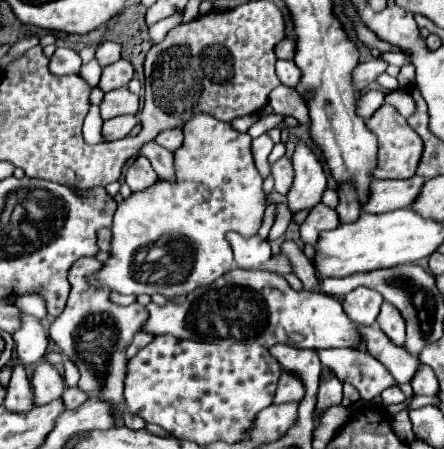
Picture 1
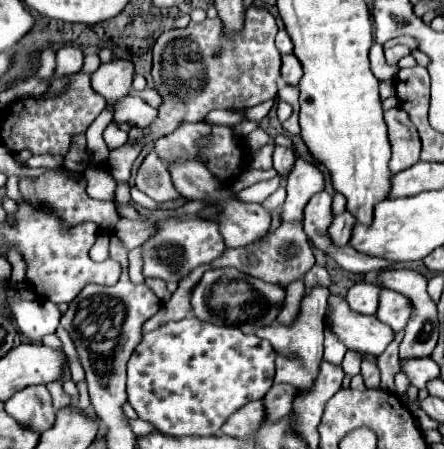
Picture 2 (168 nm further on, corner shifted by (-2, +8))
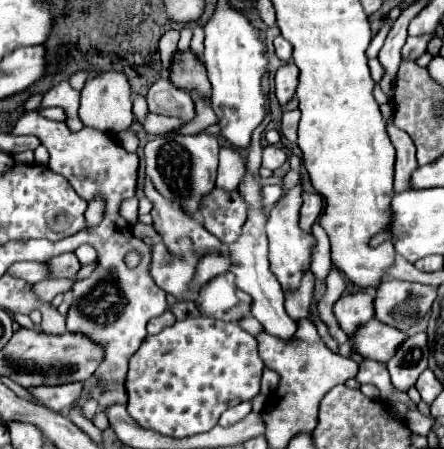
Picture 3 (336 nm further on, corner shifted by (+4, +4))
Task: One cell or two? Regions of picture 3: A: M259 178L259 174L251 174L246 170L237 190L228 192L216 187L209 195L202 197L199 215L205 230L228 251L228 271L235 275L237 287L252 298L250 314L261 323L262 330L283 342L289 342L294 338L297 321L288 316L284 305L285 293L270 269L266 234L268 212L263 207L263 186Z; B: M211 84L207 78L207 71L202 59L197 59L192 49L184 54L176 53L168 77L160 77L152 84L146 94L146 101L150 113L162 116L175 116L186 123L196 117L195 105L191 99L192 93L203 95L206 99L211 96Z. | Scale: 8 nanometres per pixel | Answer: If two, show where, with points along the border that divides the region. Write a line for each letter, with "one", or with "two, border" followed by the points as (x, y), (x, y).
A: two, border (237, 190), (236, 192), (247, 205), (247, 219), (237, 239), (225, 248)
B: two, border (167, 78), (179, 87), (190, 95)

